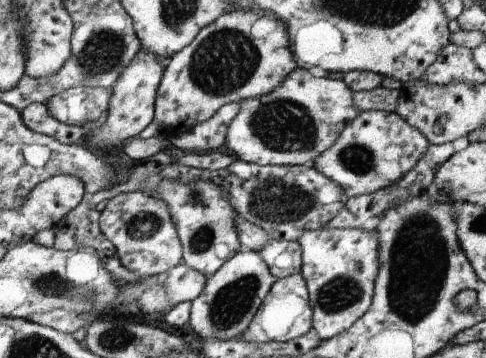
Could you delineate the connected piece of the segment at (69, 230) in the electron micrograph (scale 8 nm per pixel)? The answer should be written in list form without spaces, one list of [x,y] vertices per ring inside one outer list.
[[[87,197],[77,209],[73,210],[70,215],[62,221],[62,223],[58,223],[54,227],[54,232],[56,234],[54,248],[59,251],[71,251],[84,247],[95,248],[100,253],[102,262],[106,265],[107,271],[111,272],[111,275],[117,281],[124,281],[131,285],[137,283],[141,278],[143,278],[143,282],[145,282],[145,278],[147,277],[141,277],[138,273],[131,271],[122,264],[115,244],[110,242],[109,238],[106,238],[106,235],[100,228],[101,212],[97,212],[97,210],[95,210],[95,206],[92,206],[86,201]]]

